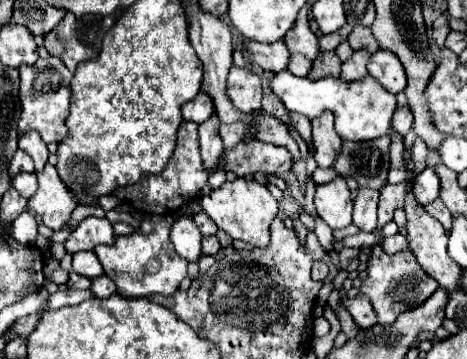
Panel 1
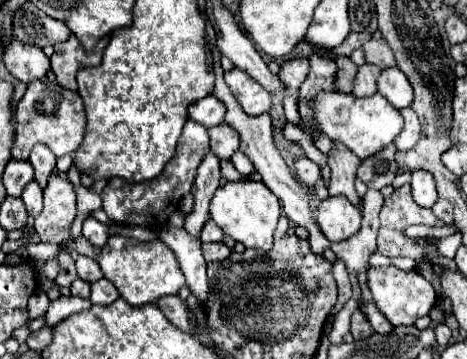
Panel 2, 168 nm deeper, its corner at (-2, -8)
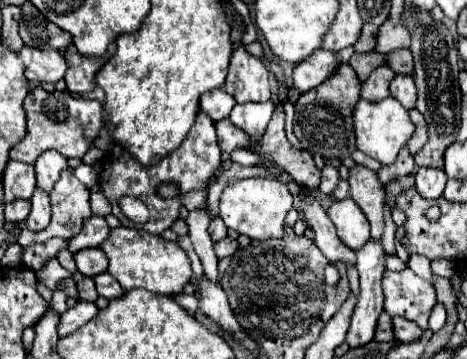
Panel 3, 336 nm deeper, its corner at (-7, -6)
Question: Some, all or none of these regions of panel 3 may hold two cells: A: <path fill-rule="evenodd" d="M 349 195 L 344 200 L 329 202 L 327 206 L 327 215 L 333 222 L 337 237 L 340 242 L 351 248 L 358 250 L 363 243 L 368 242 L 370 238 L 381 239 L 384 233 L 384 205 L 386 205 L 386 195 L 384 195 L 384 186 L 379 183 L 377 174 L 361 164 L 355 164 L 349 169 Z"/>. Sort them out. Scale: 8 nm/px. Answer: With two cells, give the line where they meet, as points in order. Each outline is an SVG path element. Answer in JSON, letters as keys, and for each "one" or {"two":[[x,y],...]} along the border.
{"A":{"two":[[348,197],[356,204],[366,218],[371,237]]}}

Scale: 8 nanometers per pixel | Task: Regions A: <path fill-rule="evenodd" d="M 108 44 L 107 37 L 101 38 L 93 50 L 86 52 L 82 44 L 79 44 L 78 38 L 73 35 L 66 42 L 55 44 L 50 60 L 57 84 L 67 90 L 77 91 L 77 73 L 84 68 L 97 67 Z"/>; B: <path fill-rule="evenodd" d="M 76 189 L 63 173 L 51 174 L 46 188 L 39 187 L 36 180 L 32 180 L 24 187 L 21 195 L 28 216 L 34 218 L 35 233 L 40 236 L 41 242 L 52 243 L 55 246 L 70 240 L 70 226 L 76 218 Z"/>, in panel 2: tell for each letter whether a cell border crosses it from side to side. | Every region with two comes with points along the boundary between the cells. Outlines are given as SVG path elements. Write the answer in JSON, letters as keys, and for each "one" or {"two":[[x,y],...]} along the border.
{"A":"one","B":{"two":[[43,189],[42,208],[34,219]]}}

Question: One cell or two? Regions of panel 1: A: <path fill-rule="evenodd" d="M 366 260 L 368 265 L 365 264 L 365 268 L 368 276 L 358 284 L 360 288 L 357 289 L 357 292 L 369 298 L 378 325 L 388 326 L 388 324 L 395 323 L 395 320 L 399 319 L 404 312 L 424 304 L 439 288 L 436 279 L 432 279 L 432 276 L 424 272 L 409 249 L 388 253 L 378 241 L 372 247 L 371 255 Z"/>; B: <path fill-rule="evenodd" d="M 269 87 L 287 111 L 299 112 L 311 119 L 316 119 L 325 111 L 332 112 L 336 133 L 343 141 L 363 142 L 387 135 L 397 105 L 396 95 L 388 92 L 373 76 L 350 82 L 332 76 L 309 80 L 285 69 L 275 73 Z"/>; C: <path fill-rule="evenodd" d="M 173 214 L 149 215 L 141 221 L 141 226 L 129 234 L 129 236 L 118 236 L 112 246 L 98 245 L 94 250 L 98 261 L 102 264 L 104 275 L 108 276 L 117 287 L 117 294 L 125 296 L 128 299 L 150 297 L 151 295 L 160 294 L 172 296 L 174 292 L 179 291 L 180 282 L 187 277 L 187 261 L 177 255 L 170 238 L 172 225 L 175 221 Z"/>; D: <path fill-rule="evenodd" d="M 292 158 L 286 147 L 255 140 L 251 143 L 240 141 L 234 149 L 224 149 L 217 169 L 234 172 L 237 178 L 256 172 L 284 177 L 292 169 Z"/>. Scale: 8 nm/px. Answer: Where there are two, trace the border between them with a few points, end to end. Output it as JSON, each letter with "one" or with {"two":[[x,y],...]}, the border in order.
{"A":"one","B":"one","C":"one","D":"one"}

